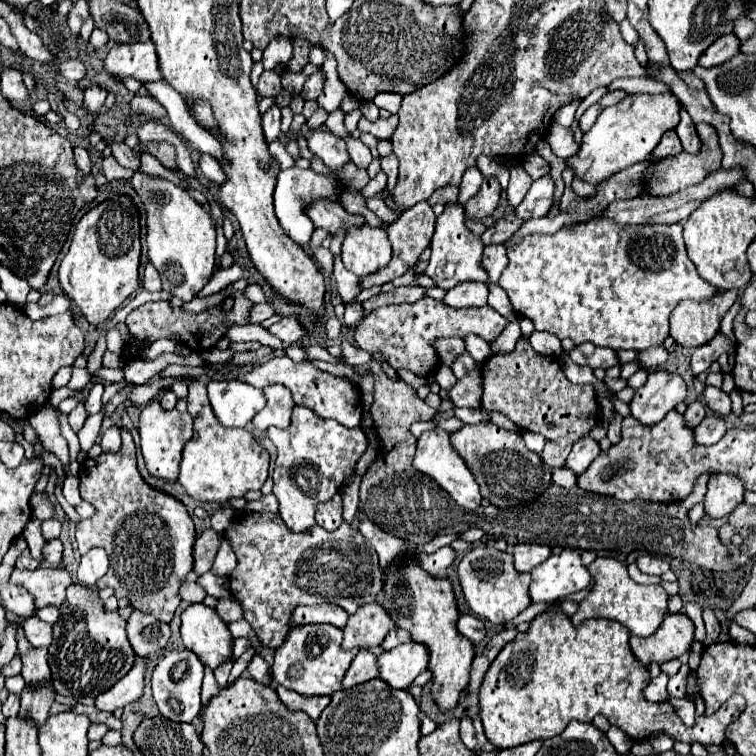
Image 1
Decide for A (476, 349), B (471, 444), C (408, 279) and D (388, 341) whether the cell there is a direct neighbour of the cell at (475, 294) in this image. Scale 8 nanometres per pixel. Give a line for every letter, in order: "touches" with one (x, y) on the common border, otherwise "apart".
A: apart
B: apart
C: apart
D: touches (463, 307)

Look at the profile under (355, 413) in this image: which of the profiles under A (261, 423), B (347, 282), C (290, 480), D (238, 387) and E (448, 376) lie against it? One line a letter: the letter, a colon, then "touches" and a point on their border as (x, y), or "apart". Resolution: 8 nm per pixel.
A: touches (283, 386)
B: apart
C: touches (327, 418)
D: touches (250, 384)
E: apart

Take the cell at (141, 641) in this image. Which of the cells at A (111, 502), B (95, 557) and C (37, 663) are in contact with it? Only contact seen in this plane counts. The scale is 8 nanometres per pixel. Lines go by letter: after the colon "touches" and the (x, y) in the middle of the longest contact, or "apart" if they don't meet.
A: touches (152, 615)
B: apart
C: apart

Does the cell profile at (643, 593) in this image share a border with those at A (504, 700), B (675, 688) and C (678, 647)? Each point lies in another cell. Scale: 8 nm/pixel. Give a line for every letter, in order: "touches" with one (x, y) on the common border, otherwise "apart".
A: touches (601, 617)
B: apart
C: touches (654, 632)

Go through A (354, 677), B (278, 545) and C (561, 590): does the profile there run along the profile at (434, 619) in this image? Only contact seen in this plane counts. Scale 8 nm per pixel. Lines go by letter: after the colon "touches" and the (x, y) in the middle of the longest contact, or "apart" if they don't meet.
A: apart
B: touches (381, 587)
C: apart

